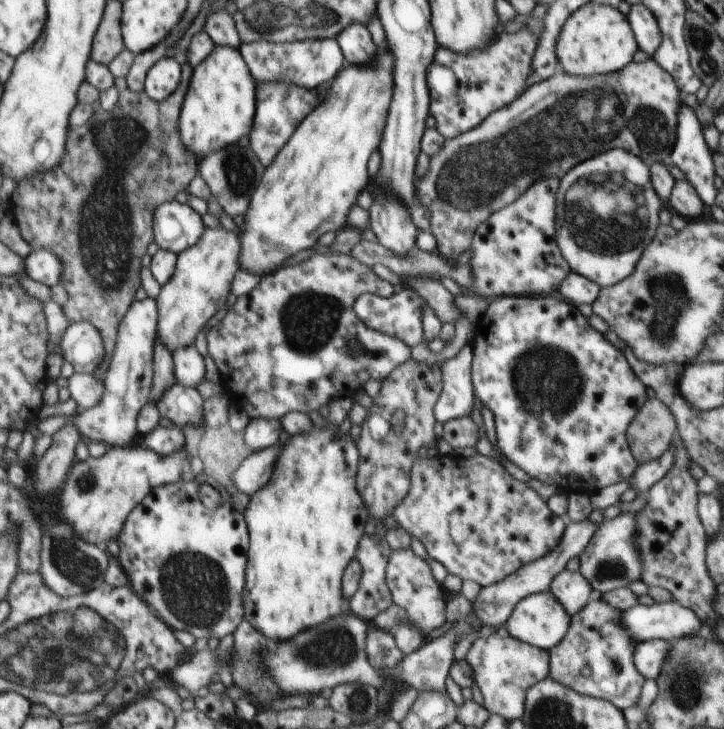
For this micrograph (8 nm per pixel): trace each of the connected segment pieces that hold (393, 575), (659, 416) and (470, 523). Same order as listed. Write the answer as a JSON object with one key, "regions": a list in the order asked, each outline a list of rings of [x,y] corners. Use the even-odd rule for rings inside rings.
{"regions":[[[[411,548],[391,551],[385,577],[393,603],[403,608],[409,624],[420,632],[424,632],[423,634],[429,639],[428,634],[438,630],[447,621],[445,610],[448,592],[434,579],[428,563],[418,557]]],[[[649,399],[641,406],[627,428],[627,439],[637,464],[660,458],[671,448],[677,422],[660,399]]],[[[478,452],[470,458],[456,454],[438,454],[434,458],[418,456],[410,476],[410,490],[392,515],[397,518],[402,529],[424,544],[434,560],[438,560],[449,574],[456,574],[462,581],[473,580],[482,587],[502,581],[520,570],[521,566],[537,561],[553,551],[565,533],[567,518],[552,513],[536,490],[512,477],[492,457]]]]}

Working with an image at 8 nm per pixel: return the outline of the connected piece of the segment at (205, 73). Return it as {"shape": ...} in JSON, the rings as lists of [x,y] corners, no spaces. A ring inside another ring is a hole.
{"shape":[[[216,45],[210,56],[193,68],[180,112],[180,137],[184,146],[201,159],[236,144],[251,131],[256,112],[256,91],[257,85],[241,53]]]}

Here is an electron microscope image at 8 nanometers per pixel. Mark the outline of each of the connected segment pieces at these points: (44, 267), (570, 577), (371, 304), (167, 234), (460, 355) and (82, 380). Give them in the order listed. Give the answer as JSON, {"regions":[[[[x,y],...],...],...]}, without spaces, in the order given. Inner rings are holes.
{"regions":[[[[48,249],[32,251],[25,258],[27,276],[36,282],[52,287],[63,278],[63,264],[59,256]]],[[[564,569],[551,580],[549,588],[558,602],[574,616],[596,595],[588,579],[580,572]]],[[[404,286],[400,292],[392,293],[389,297],[381,297],[372,293],[361,294],[354,303],[353,311],[367,327],[402,339],[402,342],[412,348],[425,340],[422,322],[424,302],[426,301],[414,289]]],[[[175,199],[157,208],[154,217],[156,244],[160,249],[177,254],[197,244],[205,233],[201,214]]],[[[466,344],[455,356],[442,362],[443,389],[433,411],[438,422],[445,422],[470,415],[474,408],[475,392],[471,379],[473,349]]],[[[74,373],[68,379],[71,398],[73,398],[81,410],[92,409],[96,406],[105,393],[105,386],[103,380],[95,377],[94,375],[84,373]]]]}

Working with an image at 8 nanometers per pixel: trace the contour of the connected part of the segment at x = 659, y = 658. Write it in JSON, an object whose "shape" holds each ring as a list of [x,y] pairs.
{"shape":[[[669,640],[639,641],[634,653],[637,669],[646,679],[657,680],[670,649],[671,641]]]}

